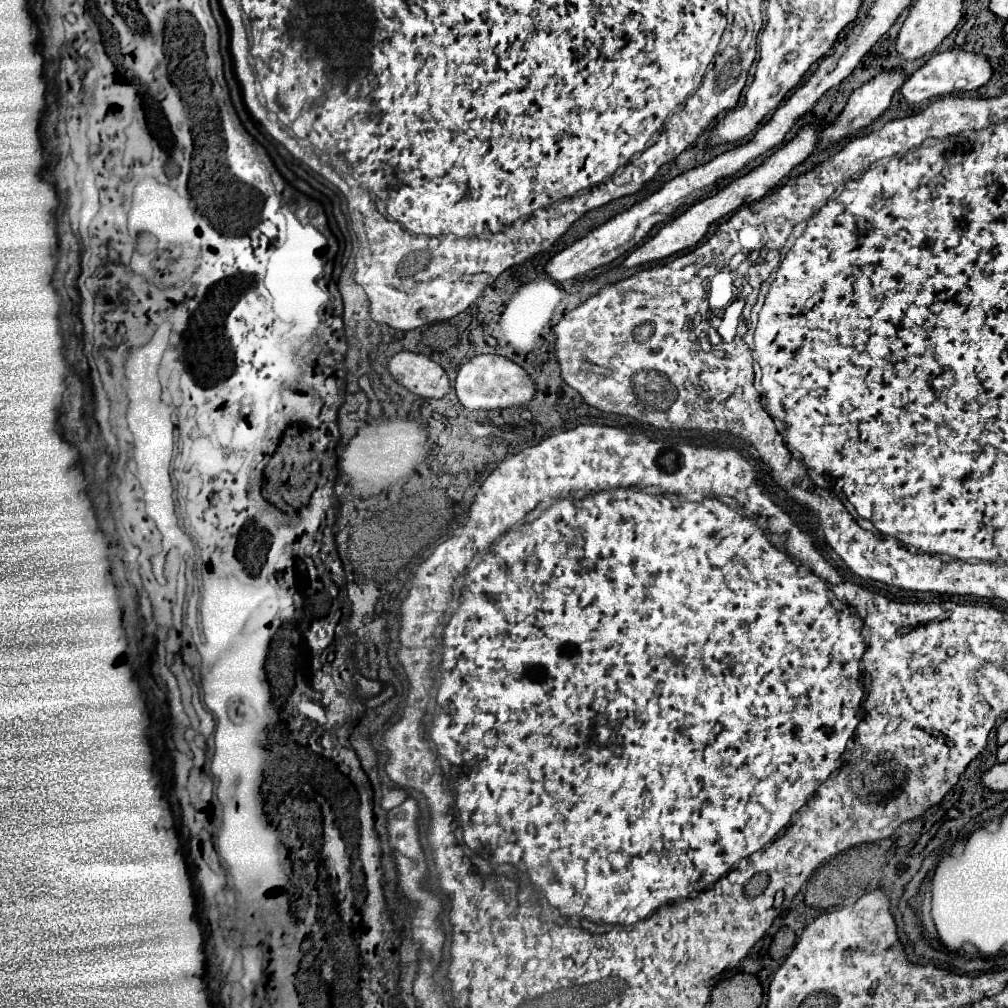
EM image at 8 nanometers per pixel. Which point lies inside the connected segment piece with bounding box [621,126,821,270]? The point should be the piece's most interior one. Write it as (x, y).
(686, 230)

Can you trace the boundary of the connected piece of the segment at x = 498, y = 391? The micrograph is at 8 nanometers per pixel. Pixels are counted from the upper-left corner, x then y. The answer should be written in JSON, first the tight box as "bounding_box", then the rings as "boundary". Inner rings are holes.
{"bounding_box":[453,354,537,410],"boundary":[[[493,354],[475,356],[467,364],[463,364],[457,372],[453,388],[455,388],[459,402],[469,410],[481,410],[481,408],[493,410],[493,408],[507,408],[507,406],[515,406],[515,404],[525,404],[537,392],[537,386],[533,384],[529,374],[521,366],[517,366],[515,362],[511,362],[503,356],[493,356]]]}

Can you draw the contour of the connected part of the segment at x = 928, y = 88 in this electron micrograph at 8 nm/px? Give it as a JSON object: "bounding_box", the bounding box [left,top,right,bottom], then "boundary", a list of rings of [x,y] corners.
{"bounding_box":[901,52,991,102],"boundary":[[[941,52],[929,58],[929,62],[925,66],[921,66],[917,72],[913,72],[913,76],[903,84],[901,94],[907,102],[925,102],[929,98],[941,98],[945,94],[953,94],[953,92],[969,92],[969,90],[977,90],[983,84],[989,82],[991,78],[991,64],[989,60],[985,60],[985,56],[981,54],[973,54],[973,52]]]}

